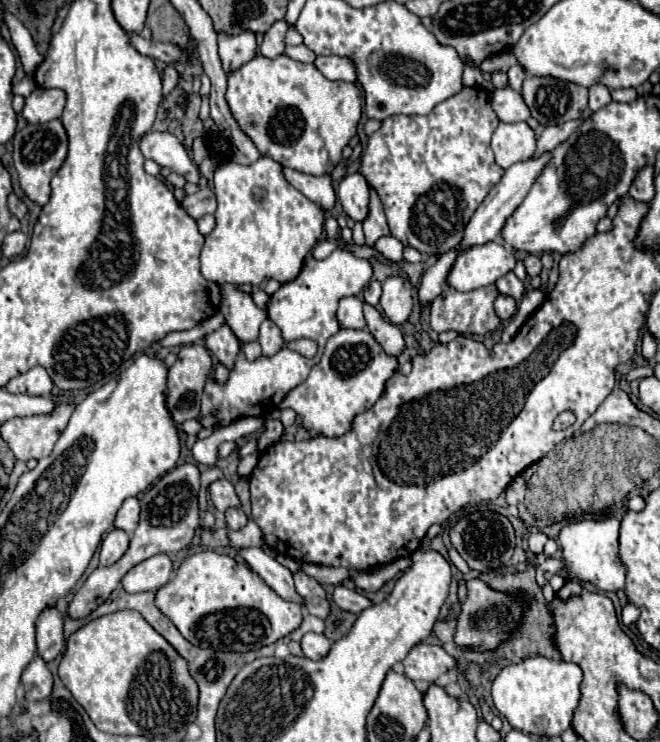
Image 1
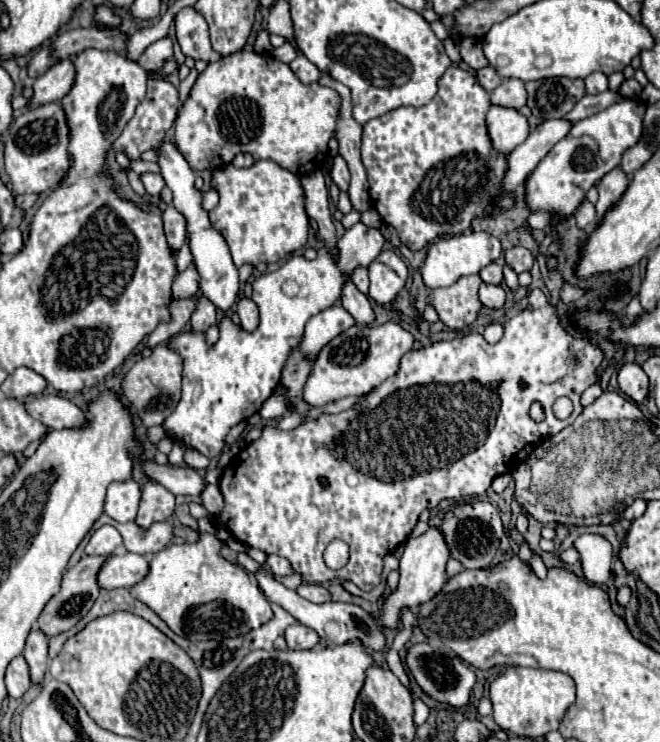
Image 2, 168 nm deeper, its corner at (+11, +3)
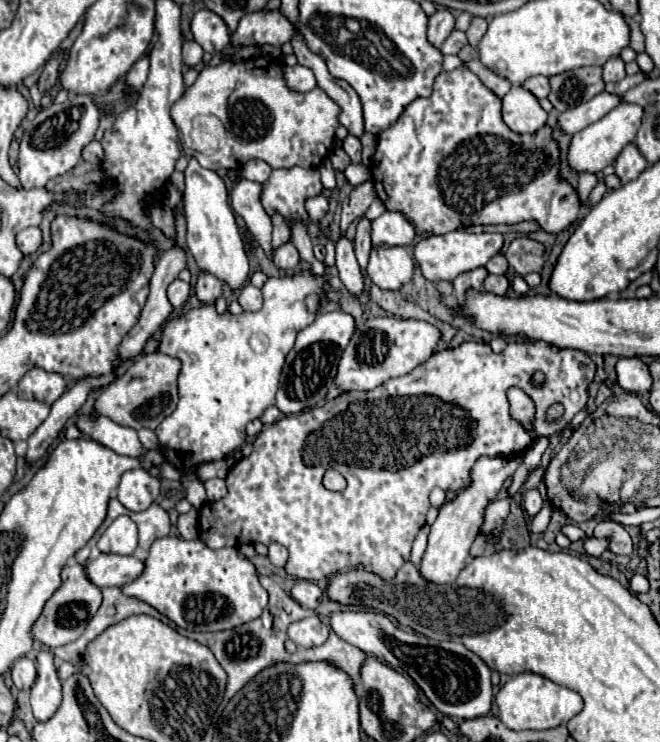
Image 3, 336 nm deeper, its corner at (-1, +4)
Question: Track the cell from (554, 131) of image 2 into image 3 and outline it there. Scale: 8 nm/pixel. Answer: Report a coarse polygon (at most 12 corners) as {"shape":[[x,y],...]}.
{"shape":[[608,92],[558,116],[562,134],[576,134],[620,104]]}

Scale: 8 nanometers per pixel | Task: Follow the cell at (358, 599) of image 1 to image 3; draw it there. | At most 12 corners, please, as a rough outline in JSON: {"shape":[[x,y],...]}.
{"shape":[[298,580],[292,598],[310,610],[320,606],[324,592],[306,580]]}

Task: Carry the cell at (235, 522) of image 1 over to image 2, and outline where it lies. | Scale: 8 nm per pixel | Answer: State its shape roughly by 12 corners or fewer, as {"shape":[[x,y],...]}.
{"shape":[[206,483],[200,493],[210,517],[222,511],[224,501],[218,485]]}

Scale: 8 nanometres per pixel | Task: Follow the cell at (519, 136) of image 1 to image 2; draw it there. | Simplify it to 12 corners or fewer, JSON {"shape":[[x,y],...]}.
{"shape":[[492,105],[486,117],[496,151],[526,141],[528,119],[518,109]]}

